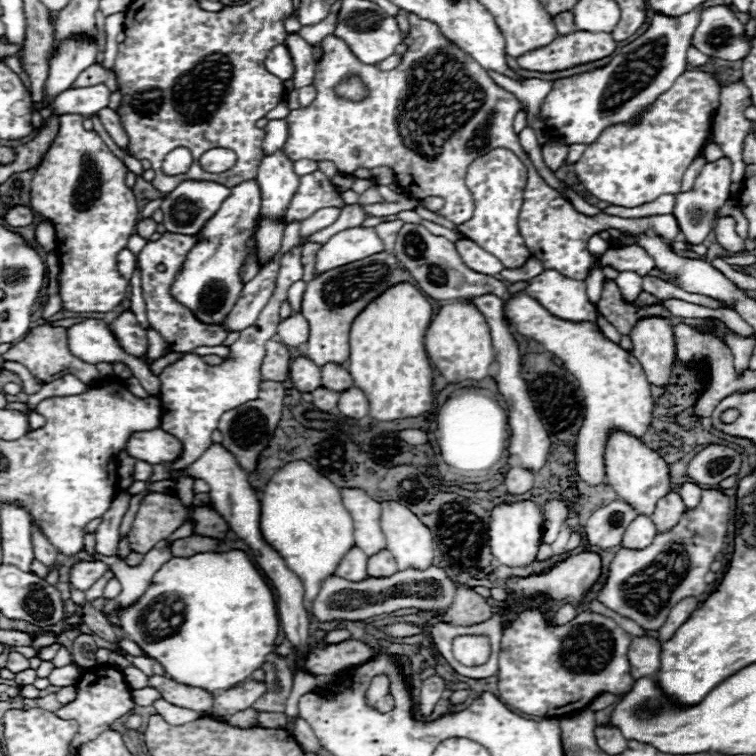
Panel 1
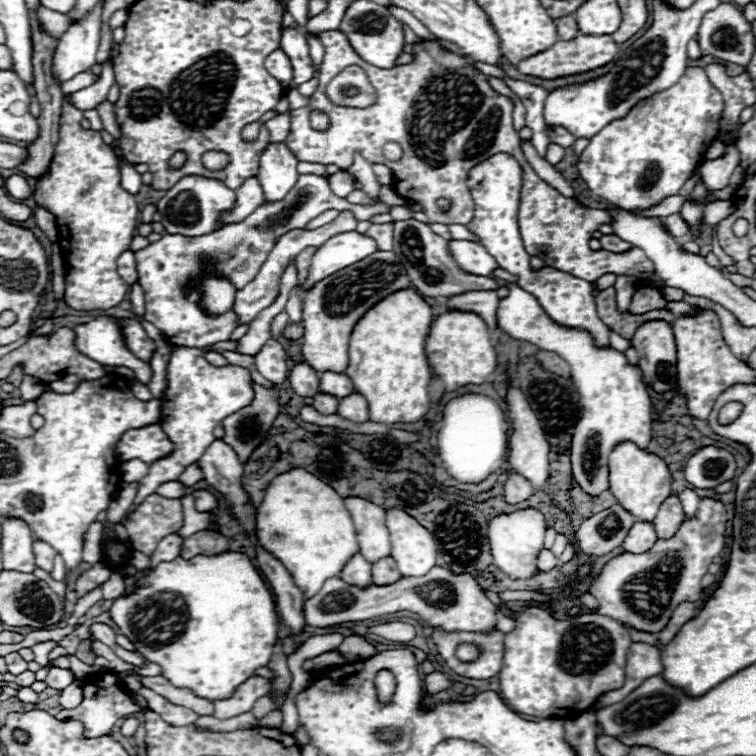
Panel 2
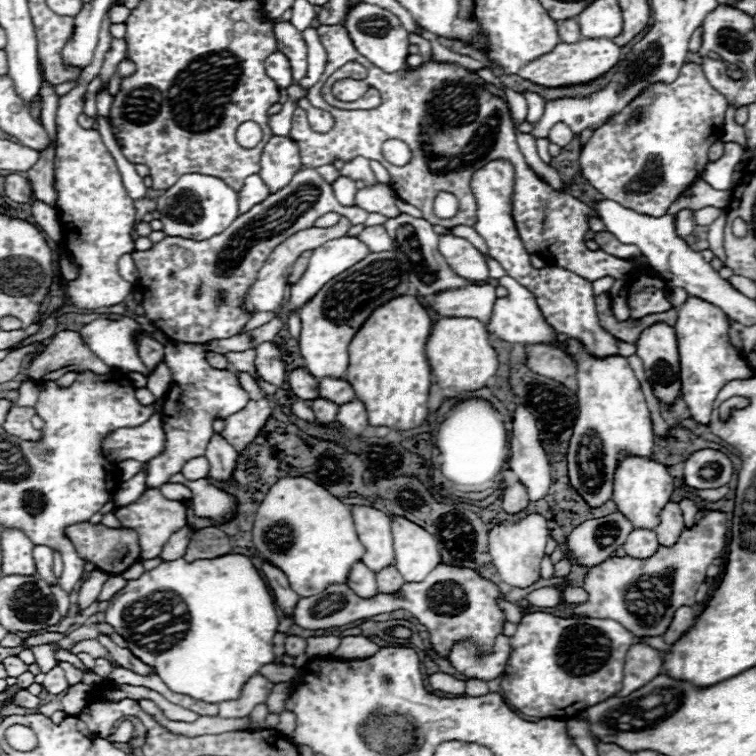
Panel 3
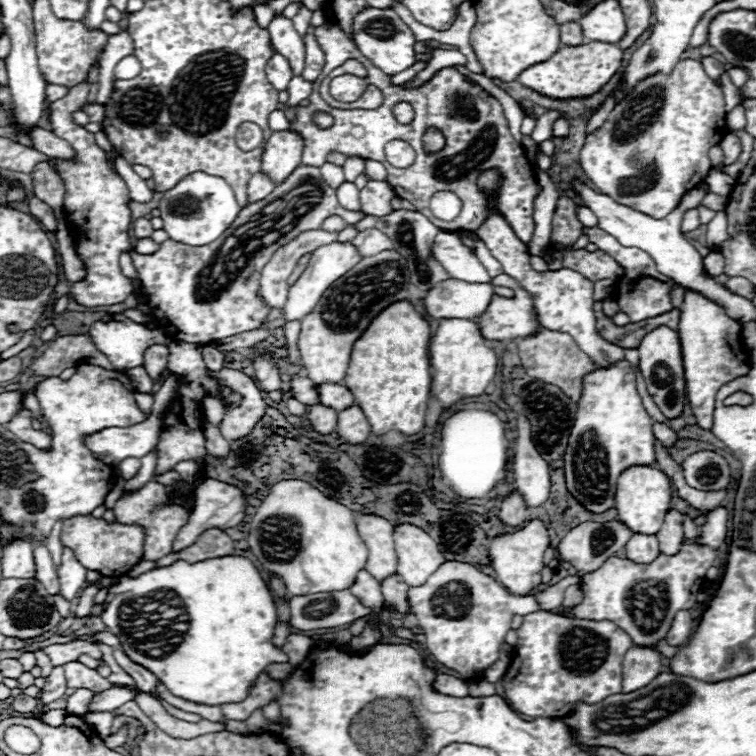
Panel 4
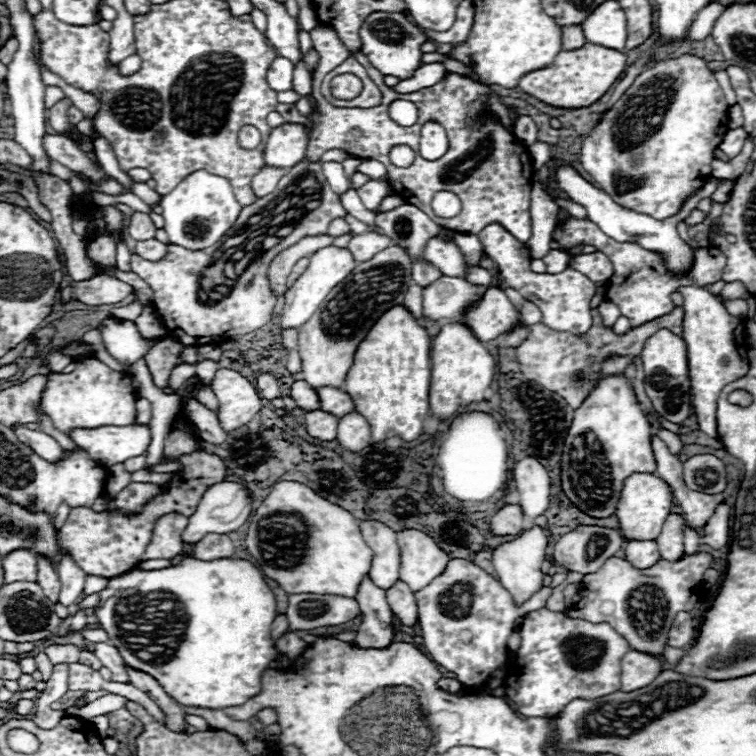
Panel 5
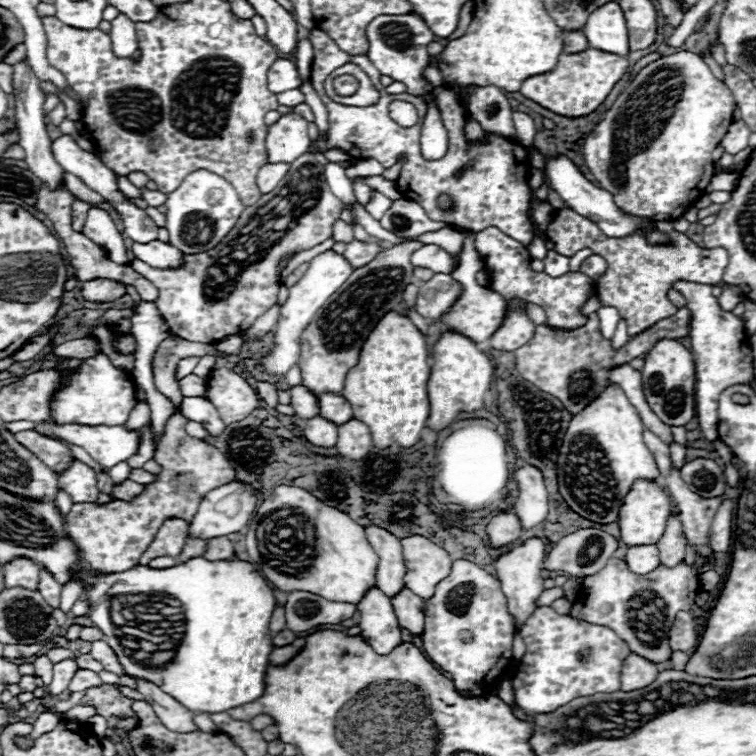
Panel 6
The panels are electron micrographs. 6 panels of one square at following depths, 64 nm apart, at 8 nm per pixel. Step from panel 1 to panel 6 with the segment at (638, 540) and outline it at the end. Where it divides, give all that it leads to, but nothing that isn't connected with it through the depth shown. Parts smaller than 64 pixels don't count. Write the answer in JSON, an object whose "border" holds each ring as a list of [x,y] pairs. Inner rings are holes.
{"border":[[[634,546],[626,552],[626,564],[634,574],[648,574],[660,566],[658,548],[656,546]]]}

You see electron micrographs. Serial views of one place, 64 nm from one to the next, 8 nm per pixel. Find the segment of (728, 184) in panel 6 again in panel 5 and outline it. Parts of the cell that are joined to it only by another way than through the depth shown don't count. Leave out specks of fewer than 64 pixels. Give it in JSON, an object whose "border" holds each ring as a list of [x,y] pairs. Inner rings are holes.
{"border":[[[562,164],[562,166],[556,168],[556,184],[558,184],[558,188],[560,188],[572,202],[576,202],[576,204],[580,204],[582,208],[586,208],[588,218],[590,218],[594,224],[598,224],[604,234],[608,234],[610,238],[614,238],[614,240],[618,240],[618,242],[638,242],[638,244],[640,244],[642,248],[646,248],[646,250],[660,252],[660,254],[664,254],[664,258],[666,258],[670,270],[674,270],[674,272],[684,272],[684,270],[690,268],[690,262],[692,262],[692,248],[678,236],[676,224],[678,224],[680,220],[684,220],[684,218],[696,208],[696,204],[698,204],[702,198],[710,196],[710,194],[718,188],[720,180],[718,180],[718,178],[710,178],[710,182],[706,182],[706,186],[704,186],[702,190],[698,190],[698,194],[694,194],[694,198],[688,198],[688,200],[684,202],[682,210],[680,210],[674,218],[666,218],[666,220],[654,220],[654,218],[650,218],[650,216],[646,216],[646,214],[638,214],[638,212],[634,212],[634,210],[626,210],[626,208],[618,206],[618,204],[610,198],[610,194],[606,194],[606,192],[600,190],[600,188],[594,188],[594,186],[592,186],[588,180],[584,180],[570,164]]]}

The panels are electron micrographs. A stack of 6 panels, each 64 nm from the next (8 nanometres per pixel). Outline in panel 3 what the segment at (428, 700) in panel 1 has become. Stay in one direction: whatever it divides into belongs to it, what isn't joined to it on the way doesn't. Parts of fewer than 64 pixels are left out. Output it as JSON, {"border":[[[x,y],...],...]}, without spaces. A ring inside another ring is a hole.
{"border":[[[444,672],[430,674],[430,676],[428,676],[428,684],[430,684],[432,690],[440,690],[440,692],[448,692],[448,694],[452,694],[456,686],[460,688],[460,692],[464,692],[464,686],[466,686],[462,680],[456,680],[454,676],[444,674]],[[456,682],[460,682],[460,684],[456,684]]]}

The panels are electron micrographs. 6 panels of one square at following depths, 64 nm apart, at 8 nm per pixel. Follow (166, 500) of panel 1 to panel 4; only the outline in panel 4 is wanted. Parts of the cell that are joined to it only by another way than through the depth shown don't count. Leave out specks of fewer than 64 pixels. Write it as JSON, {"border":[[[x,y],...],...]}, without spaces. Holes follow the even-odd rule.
{"border":[[[148,482],[136,492],[122,494],[120,500],[114,506],[114,514],[124,524],[142,524],[146,528],[146,542],[144,542],[144,554],[142,560],[160,560],[172,552],[174,538],[180,532],[180,528],[188,522],[188,512],[180,506],[164,506],[166,492],[164,486],[158,482]]]}

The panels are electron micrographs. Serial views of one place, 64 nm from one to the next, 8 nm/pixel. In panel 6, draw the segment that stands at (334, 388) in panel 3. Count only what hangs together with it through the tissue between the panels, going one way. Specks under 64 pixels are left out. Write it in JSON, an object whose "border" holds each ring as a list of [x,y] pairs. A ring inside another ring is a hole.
{"border":[[[322,394],[318,402],[320,402],[320,416],[336,426],[342,426],[352,418],[352,408],[340,394]]]}

